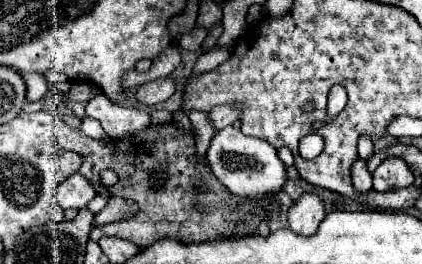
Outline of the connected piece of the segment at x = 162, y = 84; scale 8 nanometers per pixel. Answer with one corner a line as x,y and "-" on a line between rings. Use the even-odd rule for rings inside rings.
169,75
169,77
155,79
155,81
149,81
149,83
139,85
137,91
135,91
135,99
141,105
151,107
151,105
157,105
157,103
167,101
173,93
175,93
175,79

